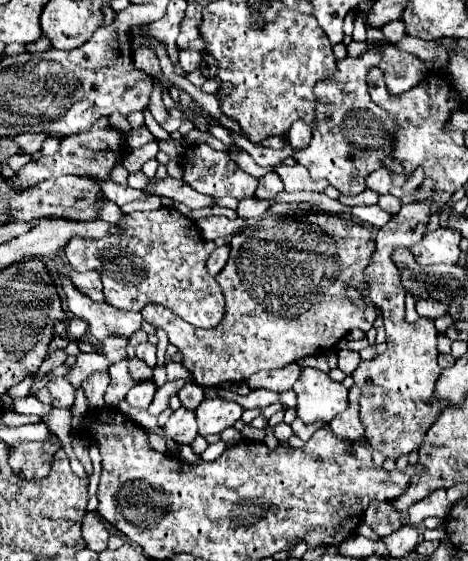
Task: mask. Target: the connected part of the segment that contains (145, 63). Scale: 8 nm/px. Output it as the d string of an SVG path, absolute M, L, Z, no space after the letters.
M140 46L136 50L136 58L134 58L134 64L138 70L144 70L146 74L150 76L158 76L160 74L160 64L158 64L158 58L154 54L152 48L148 46Z

